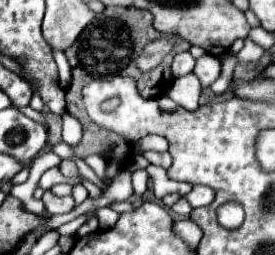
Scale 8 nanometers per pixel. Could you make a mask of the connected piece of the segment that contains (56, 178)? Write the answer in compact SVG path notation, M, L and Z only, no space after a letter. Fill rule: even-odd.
M58 167L51 168L47 170L41 177L39 181L39 187L44 190L49 190L52 186L56 184L60 184L62 182L71 183L72 185L80 184L80 180L76 179L68 179L64 177Z

